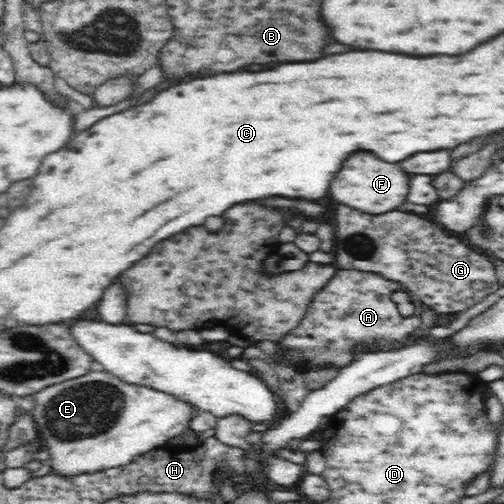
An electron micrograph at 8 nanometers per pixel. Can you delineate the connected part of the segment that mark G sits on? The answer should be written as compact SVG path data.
M336 204L332 226L336 232L334 267L376 273L402 283L422 304L438 313L464 312L501 287L486 255L470 248L462 238L447 236L425 216L398 210L372 216Z

